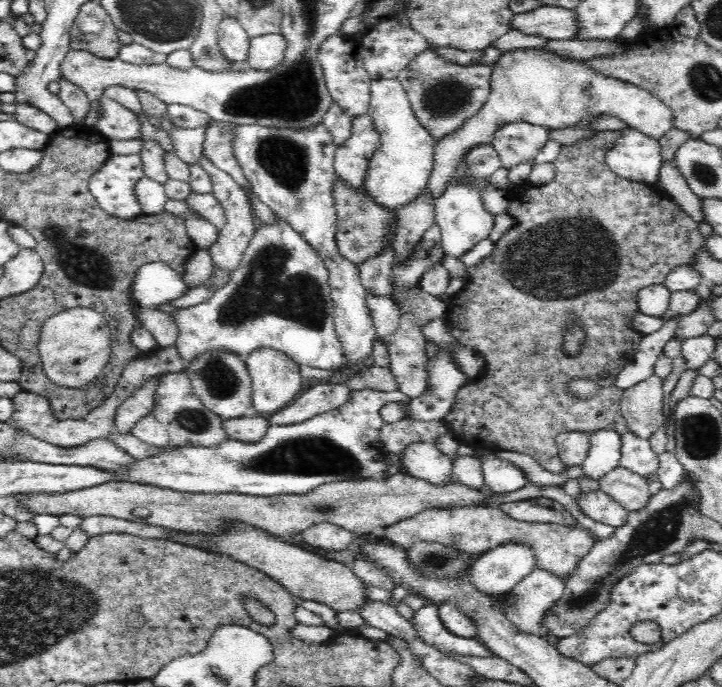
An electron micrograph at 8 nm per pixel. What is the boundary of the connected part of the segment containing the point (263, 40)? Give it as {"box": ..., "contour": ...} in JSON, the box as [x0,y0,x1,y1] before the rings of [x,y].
{"box":[246,33,286,71],"contour":[[[274,33],[250,38],[249,55],[246,66],[256,71],[268,71],[282,64],[286,56],[286,39],[282,33]]]}

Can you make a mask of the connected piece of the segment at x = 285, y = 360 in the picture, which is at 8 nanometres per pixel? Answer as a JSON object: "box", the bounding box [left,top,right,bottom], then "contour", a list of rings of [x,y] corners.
{"box":[244,348,302,417],"contour":[[[256,348],[249,356],[244,358],[249,375],[251,376],[252,400],[255,414],[268,417],[274,412],[282,410],[294,400],[294,396],[302,388],[302,378],[299,364],[292,361],[284,353],[274,348]]]}

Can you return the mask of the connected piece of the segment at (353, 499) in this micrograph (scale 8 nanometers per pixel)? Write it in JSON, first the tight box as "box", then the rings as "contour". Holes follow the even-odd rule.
{"box":[19,473,498,537],"contour":[[[396,473],[388,478],[374,480],[344,480],[332,482],[314,488],[308,494],[252,496],[248,494],[224,492],[201,493],[180,492],[156,487],[156,485],[132,483],[130,481],[110,481],[65,493],[20,493],[19,504],[34,514],[80,515],[81,517],[102,515],[123,518],[132,522],[163,526],[171,530],[190,532],[220,532],[226,522],[240,522],[284,537],[298,534],[315,524],[330,523],[360,536],[374,528],[389,527],[391,524],[416,516],[420,511],[429,508],[446,509],[450,507],[488,507],[488,495],[498,494],[487,489],[486,492],[464,486],[456,479],[451,479],[444,486],[430,484],[427,480],[418,479],[408,473]],[[136,508],[150,510],[150,515],[141,518],[134,512]]]}

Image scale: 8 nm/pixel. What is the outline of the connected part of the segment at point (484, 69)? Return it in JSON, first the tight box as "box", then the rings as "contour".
{"box":[397,44,495,142],"contour":[[[429,44],[428,50],[421,52],[407,68],[398,74],[397,80],[403,85],[406,90],[409,102],[412,104],[412,109],[416,119],[428,129],[430,135],[438,142],[446,138],[448,134],[456,132],[457,128],[460,128],[470,118],[474,118],[480,108],[484,107],[484,104],[488,102],[488,98],[491,94],[492,88],[492,72],[495,64],[481,64],[476,65],[460,65],[452,64],[448,62],[443,56],[438,56],[433,51],[434,46]]]}

